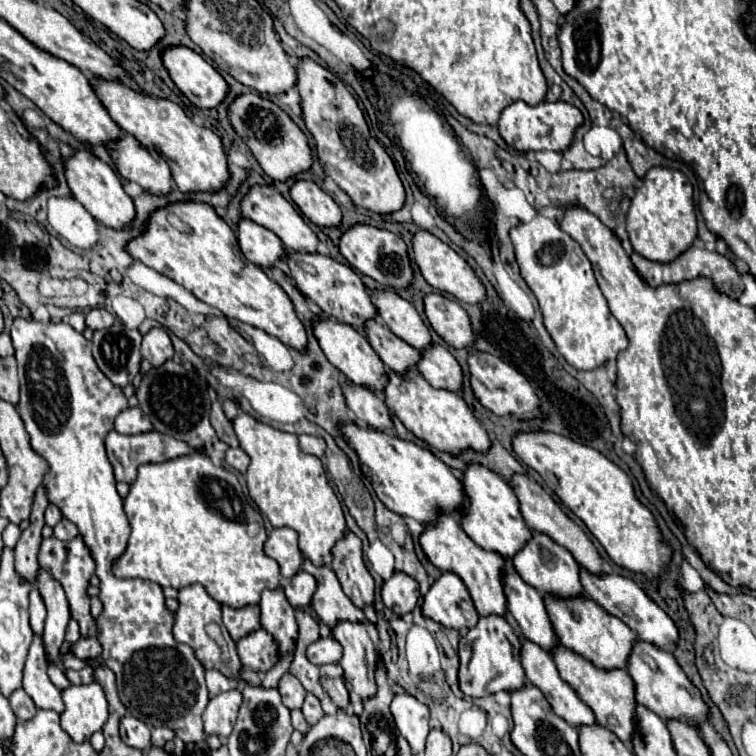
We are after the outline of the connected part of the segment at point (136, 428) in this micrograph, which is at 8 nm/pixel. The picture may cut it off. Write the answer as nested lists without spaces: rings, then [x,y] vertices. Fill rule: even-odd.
[[[126,408],[116,418],[114,430],[120,432],[120,434],[142,434],[142,432],[153,430],[153,425],[140,408]]]

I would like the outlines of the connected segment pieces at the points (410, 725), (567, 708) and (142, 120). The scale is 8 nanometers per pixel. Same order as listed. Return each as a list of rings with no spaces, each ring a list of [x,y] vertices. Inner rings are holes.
[[[402,692],[402,694],[394,694],[390,710],[392,710],[394,722],[396,722],[396,728],[400,730],[400,734],[410,742],[414,752],[422,754],[426,736],[430,732],[428,706],[422,704],[420,700],[416,700],[414,696]]]
[[[514,626],[514,630],[516,630],[516,634],[518,634],[520,642],[522,642],[522,648],[520,648],[520,664],[522,664],[522,668],[524,668],[526,680],[532,682],[536,688],[542,690],[542,694],[548,698],[552,710],[554,710],[556,714],[560,714],[570,726],[594,724],[596,720],[594,720],[592,710],[590,710],[590,708],[578,698],[578,694],[560,678],[560,674],[558,674],[558,670],[556,670],[556,664],[554,664],[554,660],[550,658],[550,654],[548,654],[544,648],[536,646],[534,642],[530,642],[528,638],[524,638],[524,636],[520,634],[520,628],[518,628],[518,626]]]
[[[94,76],[90,80],[90,86],[94,88],[102,106],[108,110],[110,118],[124,132],[132,134],[144,148],[154,150],[166,160],[166,164],[170,166],[172,178],[182,192],[218,190],[226,184],[230,174],[228,174],[226,154],[220,138],[208,128],[196,126],[178,104],[166,98],[158,98],[142,90],[130,88],[120,80],[106,80],[106,78]]]

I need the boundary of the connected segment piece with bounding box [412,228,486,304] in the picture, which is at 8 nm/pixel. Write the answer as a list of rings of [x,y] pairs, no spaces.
[[[416,230],[412,234],[412,250],[414,250],[414,262],[418,264],[424,280],[436,288],[436,290],[442,290],[458,300],[464,300],[464,302],[470,302],[470,304],[476,304],[484,298],[484,286],[480,284],[480,280],[474,276],[472,268],[466,264],[464,258],[460,258],[448,244],[444,244],[440,238],[436,238],[434,234],[430,234],[428,230]]]

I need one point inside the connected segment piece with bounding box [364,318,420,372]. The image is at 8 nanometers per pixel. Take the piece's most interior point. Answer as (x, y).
(394, 352)

